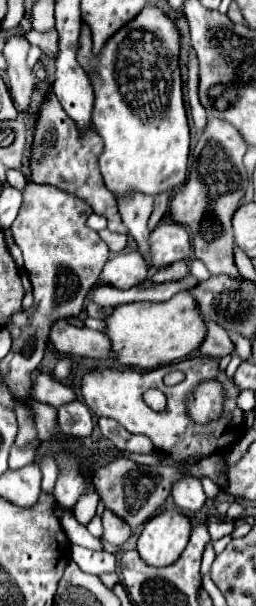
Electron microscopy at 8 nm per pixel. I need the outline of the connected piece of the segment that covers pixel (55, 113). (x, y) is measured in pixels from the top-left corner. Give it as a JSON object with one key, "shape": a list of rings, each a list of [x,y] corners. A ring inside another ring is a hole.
{"shape":[[[48,92],[34,122],[34,138],[28,160],[28,180],[38,184],[52,184],[74,196],[80,196],[94,208],[96,214],[108,218],[108,230],[124,234],[126,226],[120,220],[118,204],[112,192],[102,184],[102,176],[98,172],[100,152],[102,152],[102,138],[96,132],[96,128],[90,126],[86,132],[80,132],[78,124],[58,104],[58,98],[52,92]]]}

